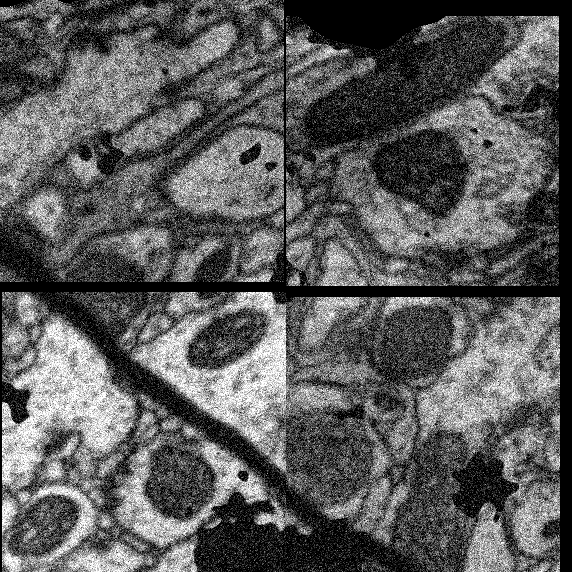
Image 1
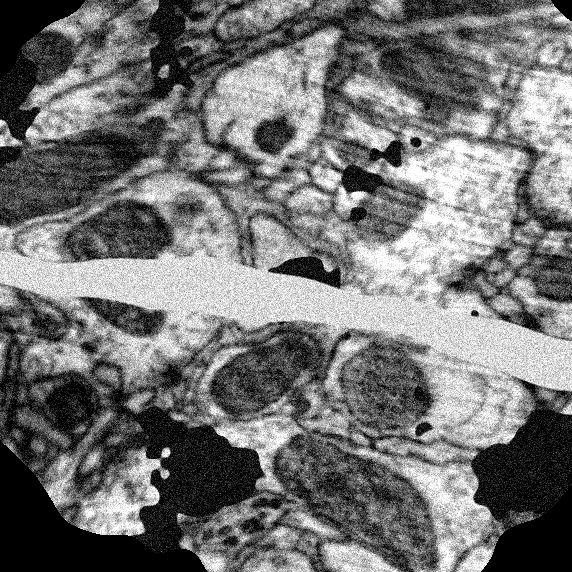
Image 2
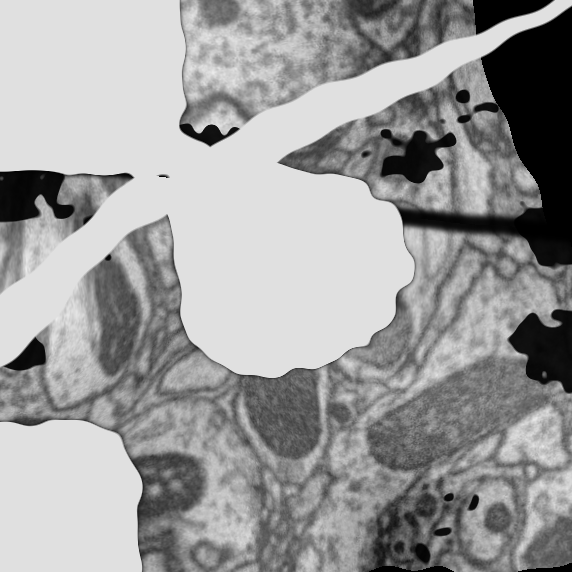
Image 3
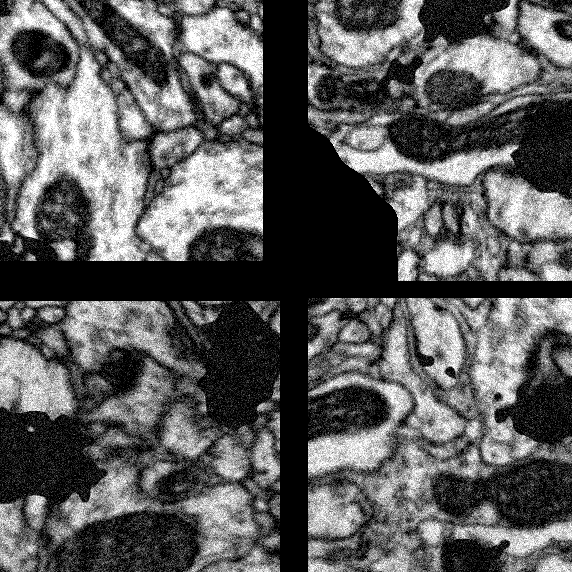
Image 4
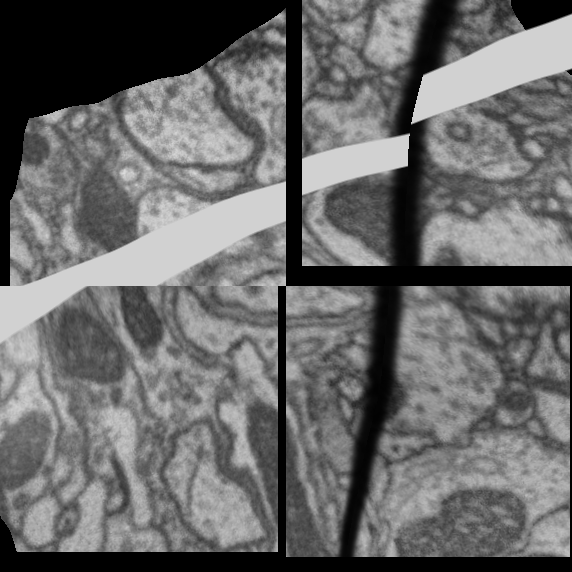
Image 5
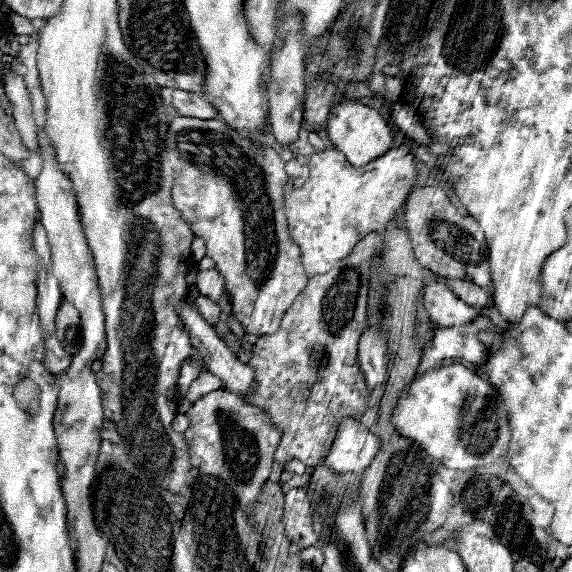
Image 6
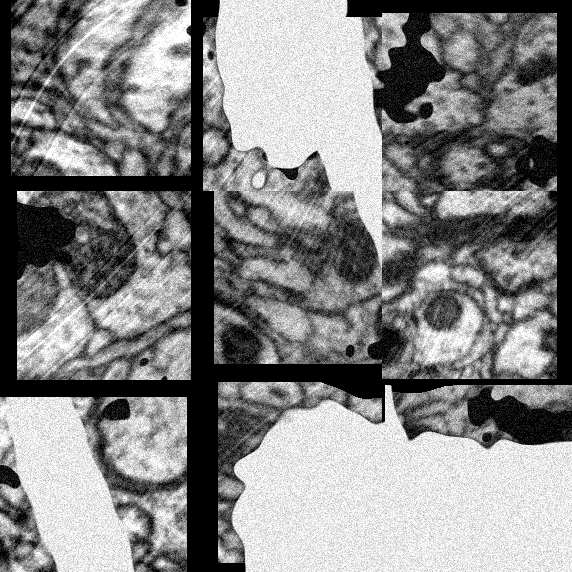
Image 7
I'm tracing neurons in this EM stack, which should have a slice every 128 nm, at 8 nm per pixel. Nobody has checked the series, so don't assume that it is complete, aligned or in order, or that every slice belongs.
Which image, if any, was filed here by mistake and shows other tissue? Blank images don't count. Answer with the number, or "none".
6

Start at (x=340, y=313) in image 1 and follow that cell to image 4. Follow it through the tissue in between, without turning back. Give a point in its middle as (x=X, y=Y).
(x=440, y=345)

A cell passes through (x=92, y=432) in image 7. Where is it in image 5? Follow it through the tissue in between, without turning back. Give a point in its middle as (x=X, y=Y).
(x=209, y=182)

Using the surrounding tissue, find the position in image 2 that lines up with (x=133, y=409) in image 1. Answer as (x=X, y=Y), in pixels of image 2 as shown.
(x=530, y=195)

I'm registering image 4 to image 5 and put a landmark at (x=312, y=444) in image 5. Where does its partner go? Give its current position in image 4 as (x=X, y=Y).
(x=548, y=89)

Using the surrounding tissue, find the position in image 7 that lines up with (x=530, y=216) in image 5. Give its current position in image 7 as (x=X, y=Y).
(x=494, y=186)

